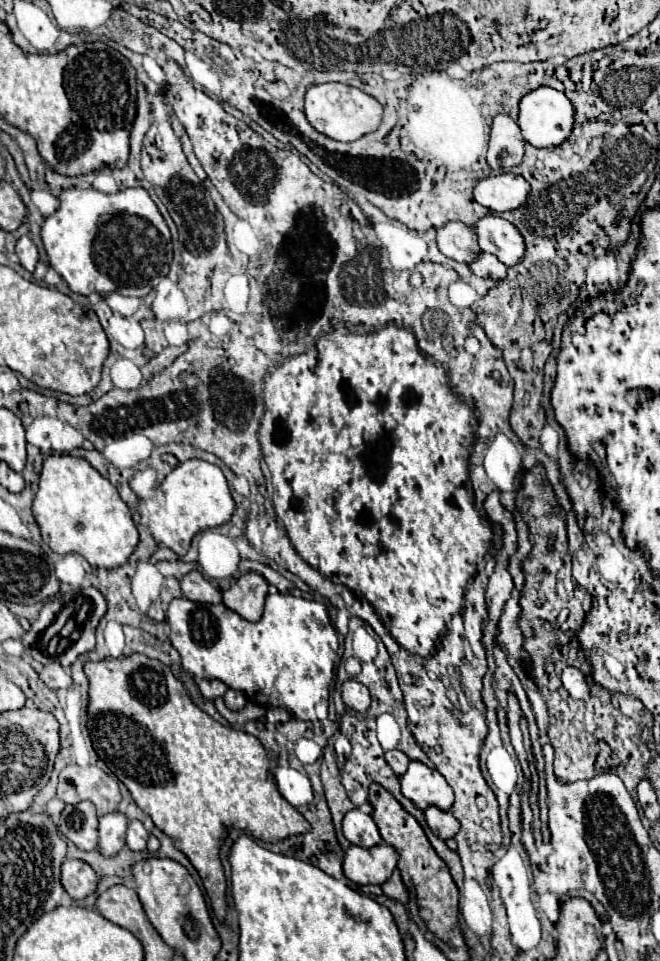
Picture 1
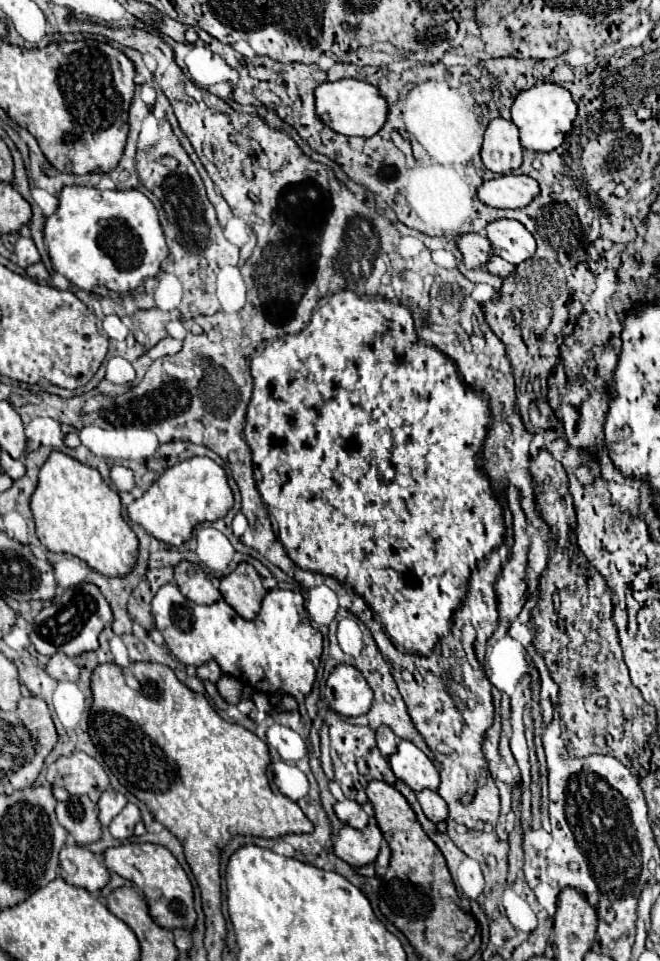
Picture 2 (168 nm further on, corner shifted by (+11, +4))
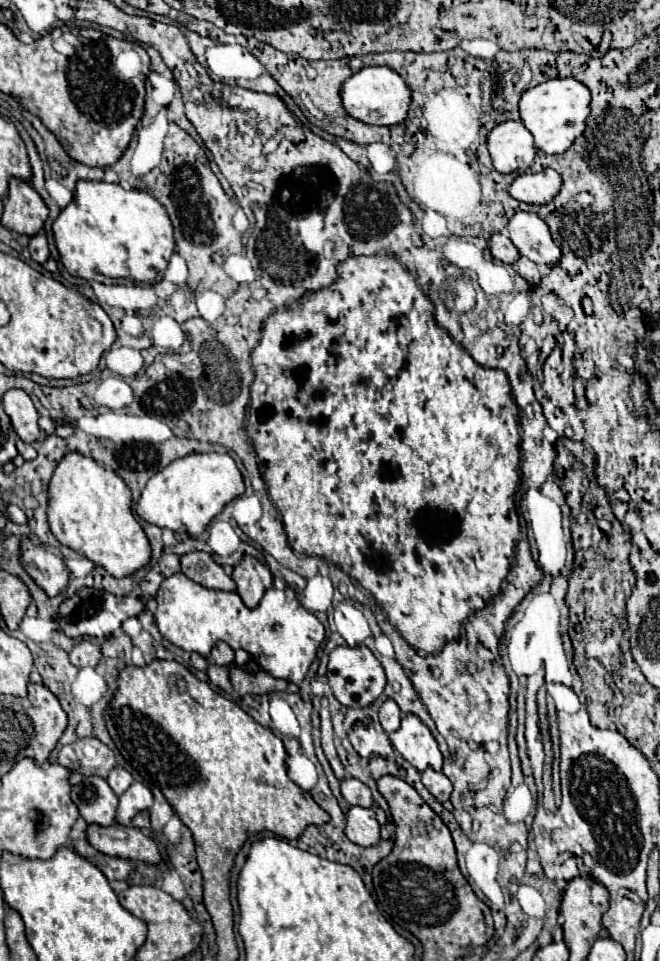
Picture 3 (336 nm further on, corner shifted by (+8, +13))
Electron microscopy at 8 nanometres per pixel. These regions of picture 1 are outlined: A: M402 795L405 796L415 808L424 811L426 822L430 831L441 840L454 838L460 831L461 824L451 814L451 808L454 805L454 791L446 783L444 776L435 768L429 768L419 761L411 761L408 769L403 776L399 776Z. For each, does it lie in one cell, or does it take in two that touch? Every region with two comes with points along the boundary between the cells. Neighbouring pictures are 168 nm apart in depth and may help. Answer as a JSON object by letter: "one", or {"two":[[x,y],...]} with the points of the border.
{"A":{"two":[[424,811],[430,806],[450,811]]}}

